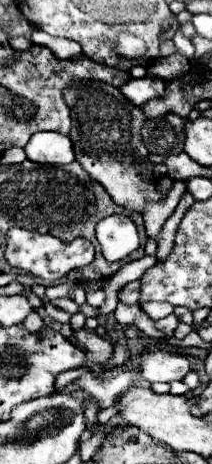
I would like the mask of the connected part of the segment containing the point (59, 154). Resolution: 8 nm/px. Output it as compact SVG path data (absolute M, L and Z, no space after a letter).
M35 133L25 145L29 161L47 163L47 165L65 165L73 163L73 145L67 135L61 133Z

